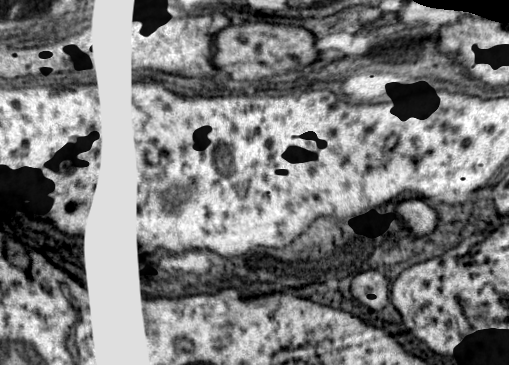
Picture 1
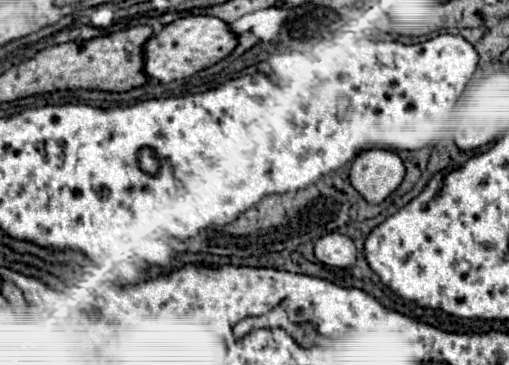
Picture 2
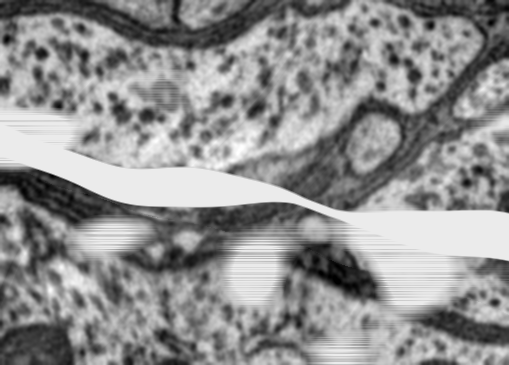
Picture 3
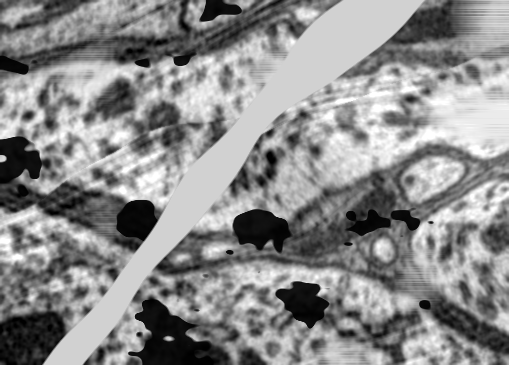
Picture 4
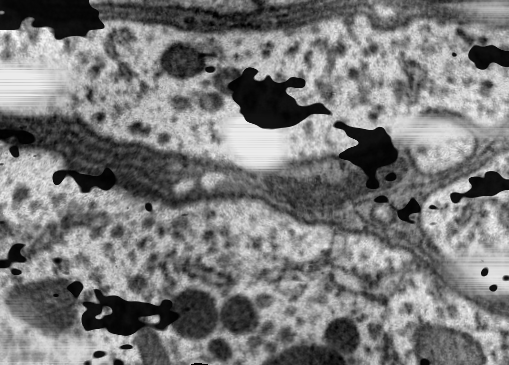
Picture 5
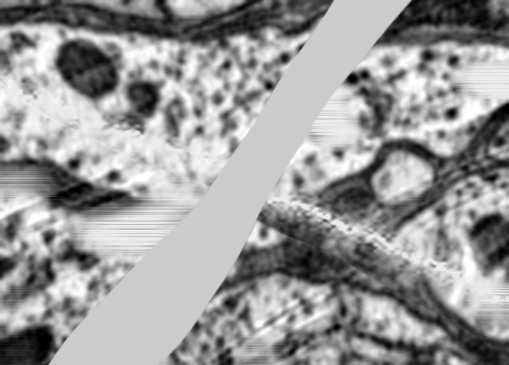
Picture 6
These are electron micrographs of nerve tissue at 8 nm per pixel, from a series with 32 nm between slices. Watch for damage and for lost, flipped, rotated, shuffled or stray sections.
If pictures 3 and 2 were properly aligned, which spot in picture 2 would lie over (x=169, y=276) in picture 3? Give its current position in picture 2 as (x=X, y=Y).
(x=146, y=285)

